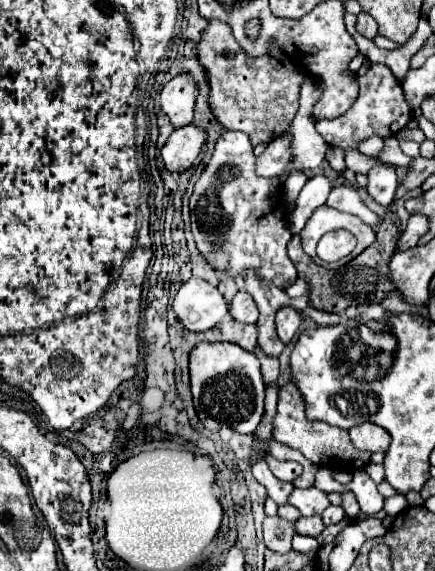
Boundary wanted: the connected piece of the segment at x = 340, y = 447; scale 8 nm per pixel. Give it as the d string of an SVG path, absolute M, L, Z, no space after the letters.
M290 381L284 387L280 387L280 391L278 391L278 411L276 411L276 417L272 421L272 437L280 443L286 443L292 449L298 449L308 461L322 465L322 467L332 469L332 467L336 467L336 463L344 461L344 469L352 473L356 469L364 469L370 463L370 453L354 447L354 443L348 437L348 429L332 427L324 421L308 421L304 409L306 409L304 397L298 391L296 383Z

